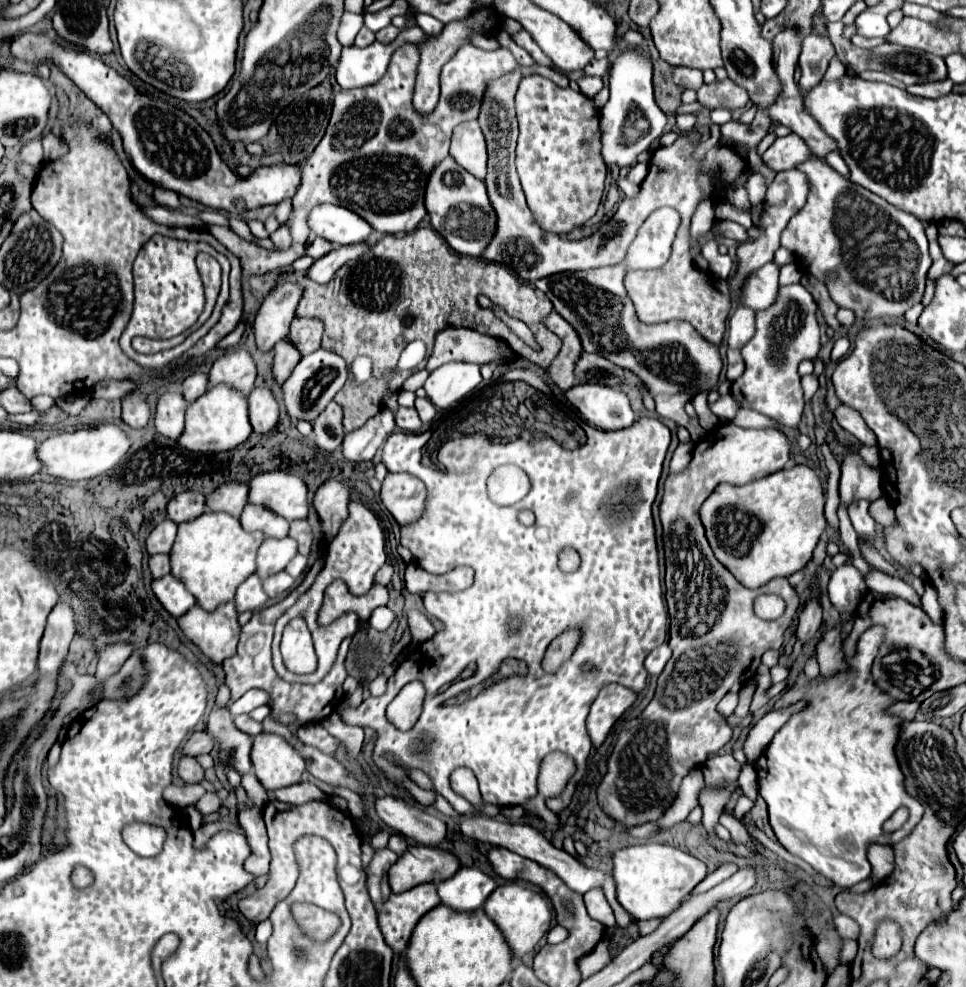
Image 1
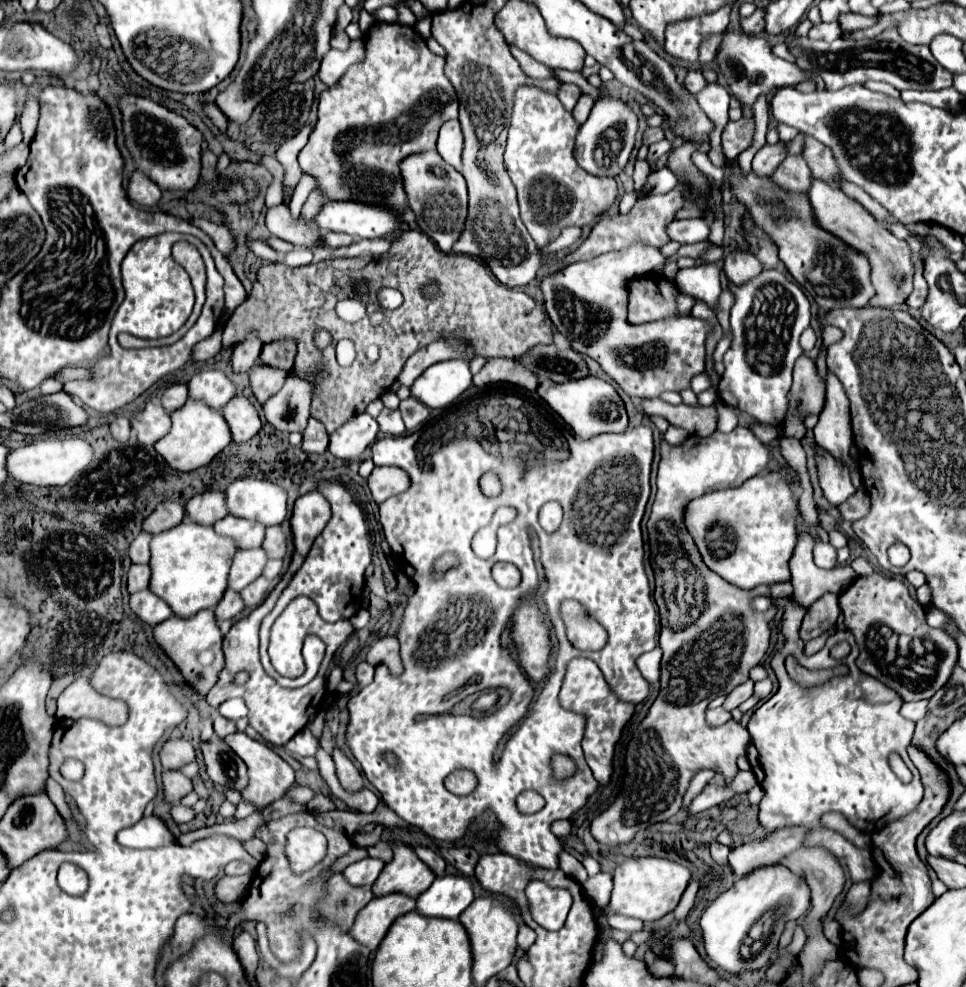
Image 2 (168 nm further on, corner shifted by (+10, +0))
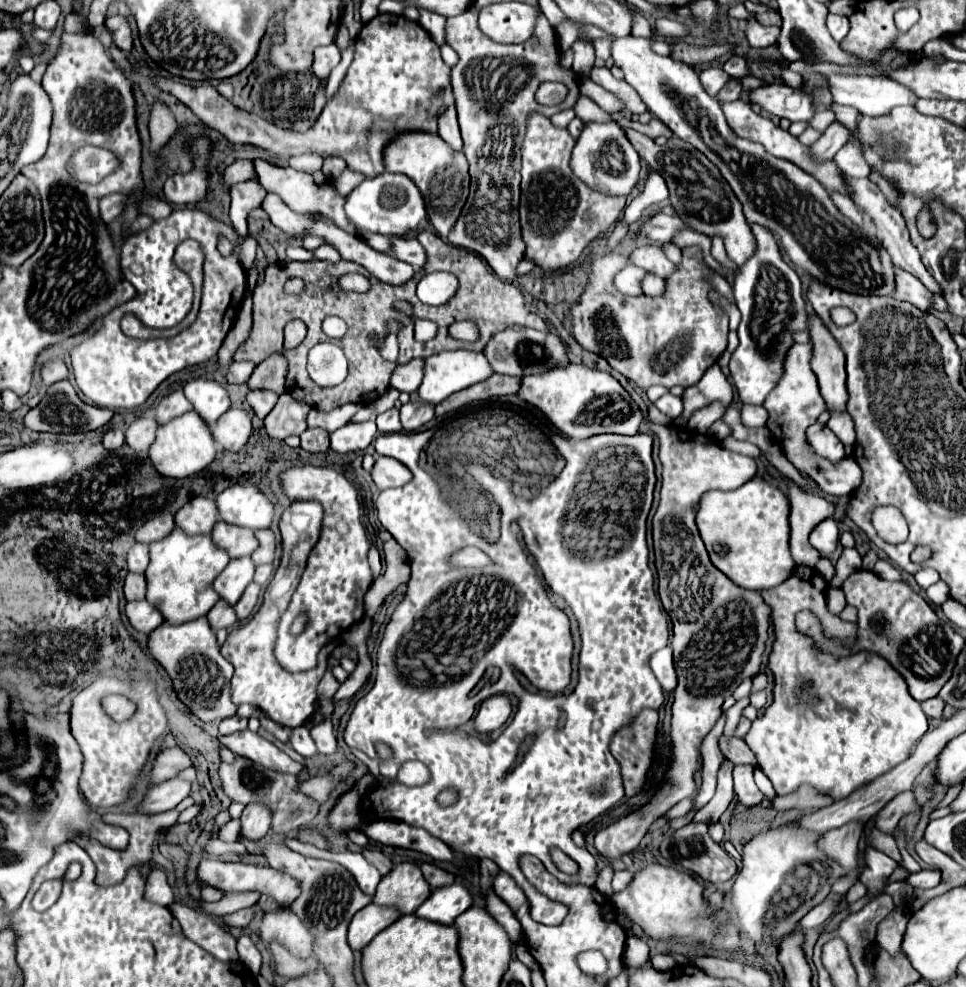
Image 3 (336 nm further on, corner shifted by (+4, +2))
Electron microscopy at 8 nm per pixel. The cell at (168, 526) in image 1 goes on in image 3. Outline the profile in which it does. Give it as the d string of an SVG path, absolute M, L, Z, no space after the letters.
M134 544L128 552L128 570L130 572L144 572L150 562L150 552L146 544Z

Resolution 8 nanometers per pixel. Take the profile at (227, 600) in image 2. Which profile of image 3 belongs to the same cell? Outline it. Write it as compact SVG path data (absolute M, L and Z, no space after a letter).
M218 602L210 612L208 612L208 622L214 630L220 630L220 628L232 628L238 618L234 614L234 606L228 604L228 602Z

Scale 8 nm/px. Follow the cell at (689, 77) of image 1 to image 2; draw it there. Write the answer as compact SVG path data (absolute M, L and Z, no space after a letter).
M690 70L690 72L688 72L688 76L686 76L686 82L684 82L684 86L686 86L688 90L692 90L694 94L696 94L696 92L700 92L706 84L708 84L708 82L704 80L704 76L702 76L702 72L700 72L700 70Z

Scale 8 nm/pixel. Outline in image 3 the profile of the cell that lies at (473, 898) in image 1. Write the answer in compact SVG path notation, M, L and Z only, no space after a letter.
M454 882L450 886L432 890L426 902L418 906L416 916L440 924L454 924L456 916L460 916L470 906L472 906L470 892L462 884Z

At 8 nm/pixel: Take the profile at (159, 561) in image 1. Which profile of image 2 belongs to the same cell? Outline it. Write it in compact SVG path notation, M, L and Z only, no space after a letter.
M148 564L130 566L130 572L128 572L128 592L130 594L146 590L148 582L150 582L150 566Z

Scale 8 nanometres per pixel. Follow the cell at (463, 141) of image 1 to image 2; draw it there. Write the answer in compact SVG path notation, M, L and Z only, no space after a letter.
M448 120L442 124L440 132L438 132L438 154L456 170L460 170L462 164L462 146L464 146L464 138L460 132L460 124L458 120Z

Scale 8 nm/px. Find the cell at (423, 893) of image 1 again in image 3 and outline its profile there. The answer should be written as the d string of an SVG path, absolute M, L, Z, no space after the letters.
M368 904L362 908L350 922L348 930L348 942L352 950L366 948L378 932L388 928L392 922L396 922L402 916L402 912L394 906L376 906Z

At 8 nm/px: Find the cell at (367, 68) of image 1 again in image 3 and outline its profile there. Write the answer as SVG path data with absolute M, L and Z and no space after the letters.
M336 44L330 46L322 46L318 50L314 50L314 64L312 64L312 72L320 78L326 80L332 72L332 68L340 62L340 50Z

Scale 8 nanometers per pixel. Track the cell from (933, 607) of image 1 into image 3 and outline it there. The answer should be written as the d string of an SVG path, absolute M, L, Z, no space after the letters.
M938 580L938 582L932 584L930 588L926 588L926 594L928 594L928 598L930 598L934 604L940 606L940 604L948 598L948 586L946 586L946 582Z

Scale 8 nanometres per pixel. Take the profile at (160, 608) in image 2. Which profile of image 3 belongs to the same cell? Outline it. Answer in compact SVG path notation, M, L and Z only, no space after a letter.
M134 600L126 604L126 616L130 620L130 624L144 634L150 634L156 626L160 626L164 622L164 616L160 614L160 610L150 604L148 600Z

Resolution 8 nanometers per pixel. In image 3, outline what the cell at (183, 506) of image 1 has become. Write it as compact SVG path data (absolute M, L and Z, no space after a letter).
M160 514L160 516L152 518L150 522L146 522L142 528L138 528L136 540L144 542L144 544L162 540L164 536L168 536L174 530L174 526L176 526L176 522L174 522L172 514Z

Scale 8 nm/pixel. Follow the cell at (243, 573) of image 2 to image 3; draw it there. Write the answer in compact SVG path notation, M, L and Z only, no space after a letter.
M250 556L246 558L236 558L228 564L228 568L222 570L222 574L214 580L214 590L220 594L230 604L236 604L246 590L246 586L254 578L256 564L252 562Z

